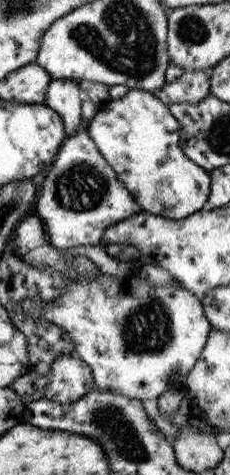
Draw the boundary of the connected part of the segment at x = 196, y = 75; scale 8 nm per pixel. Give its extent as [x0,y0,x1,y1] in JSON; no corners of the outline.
[152,65,209,105]

